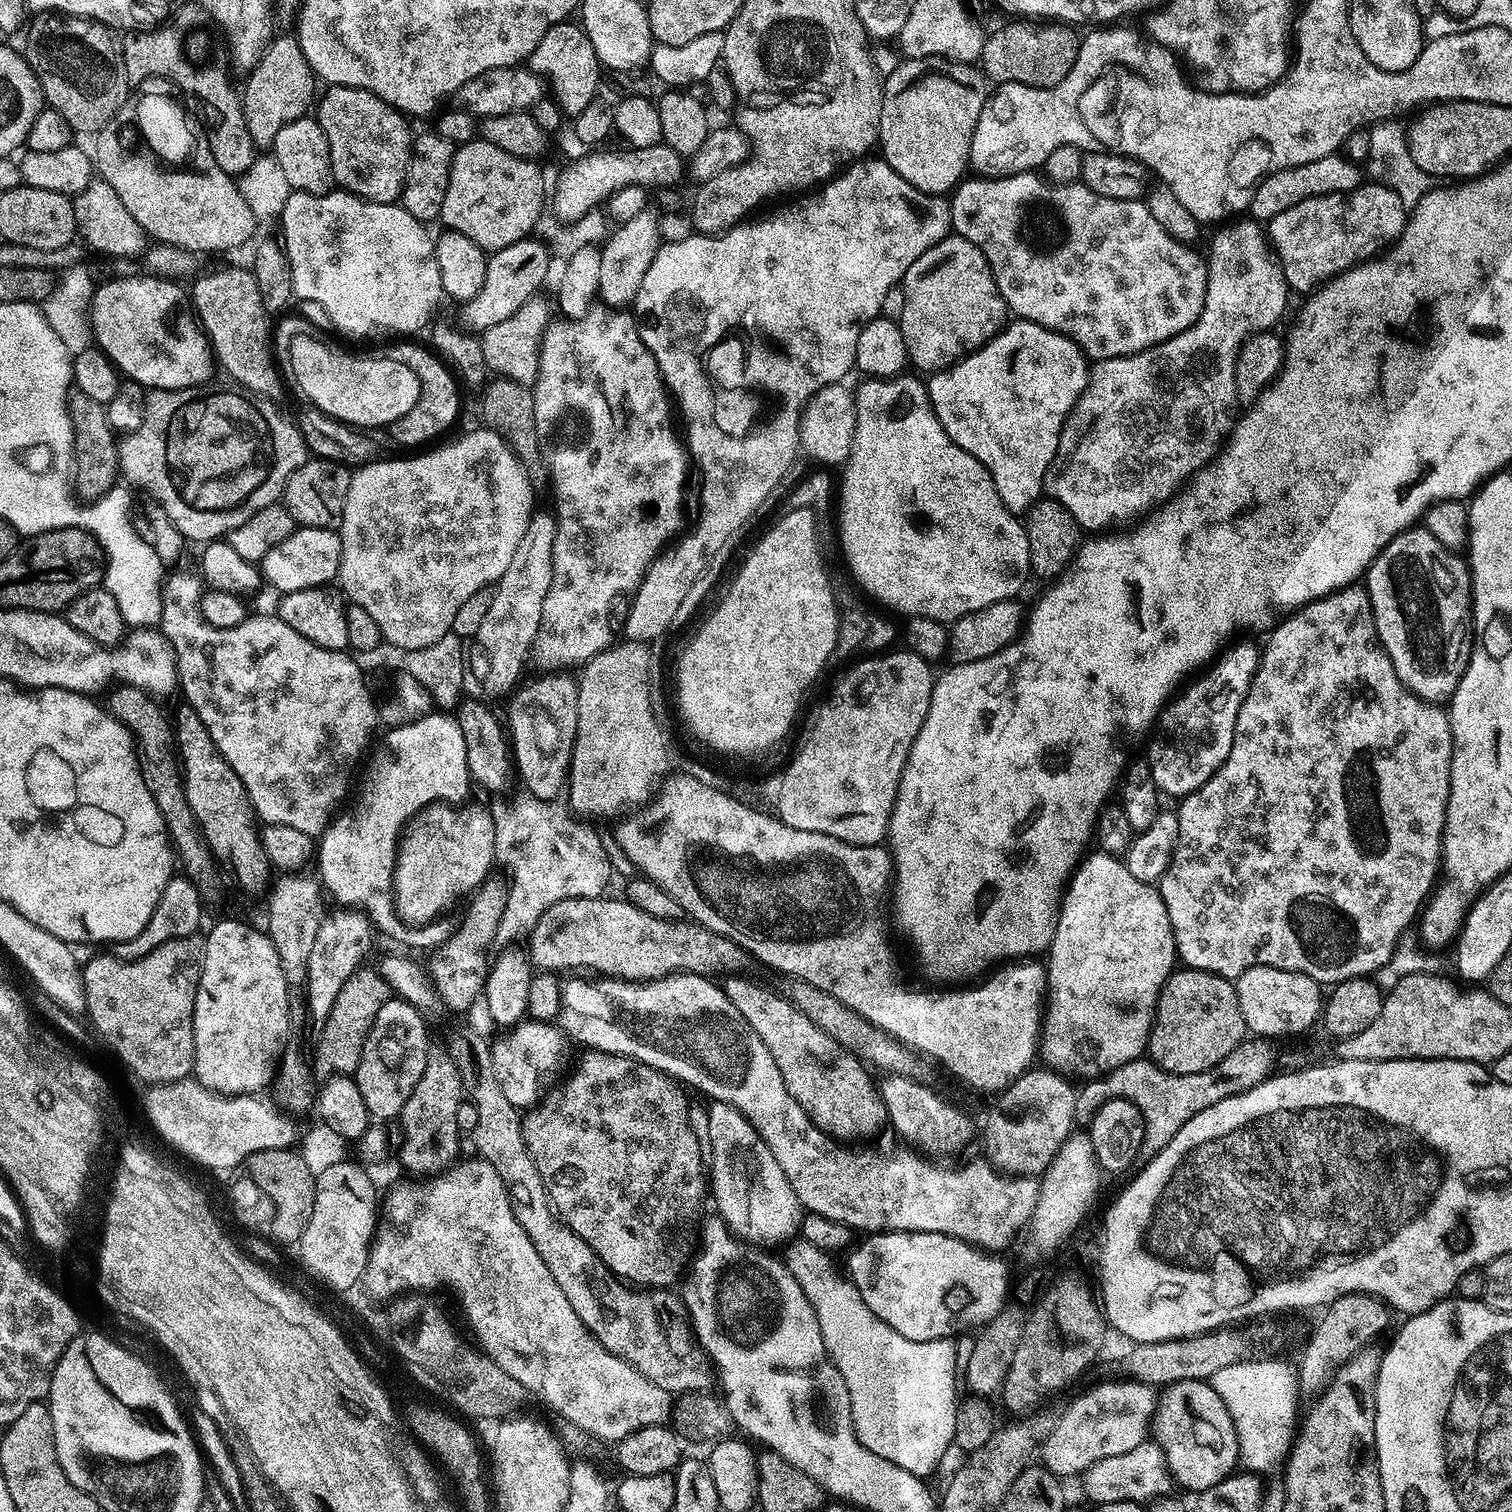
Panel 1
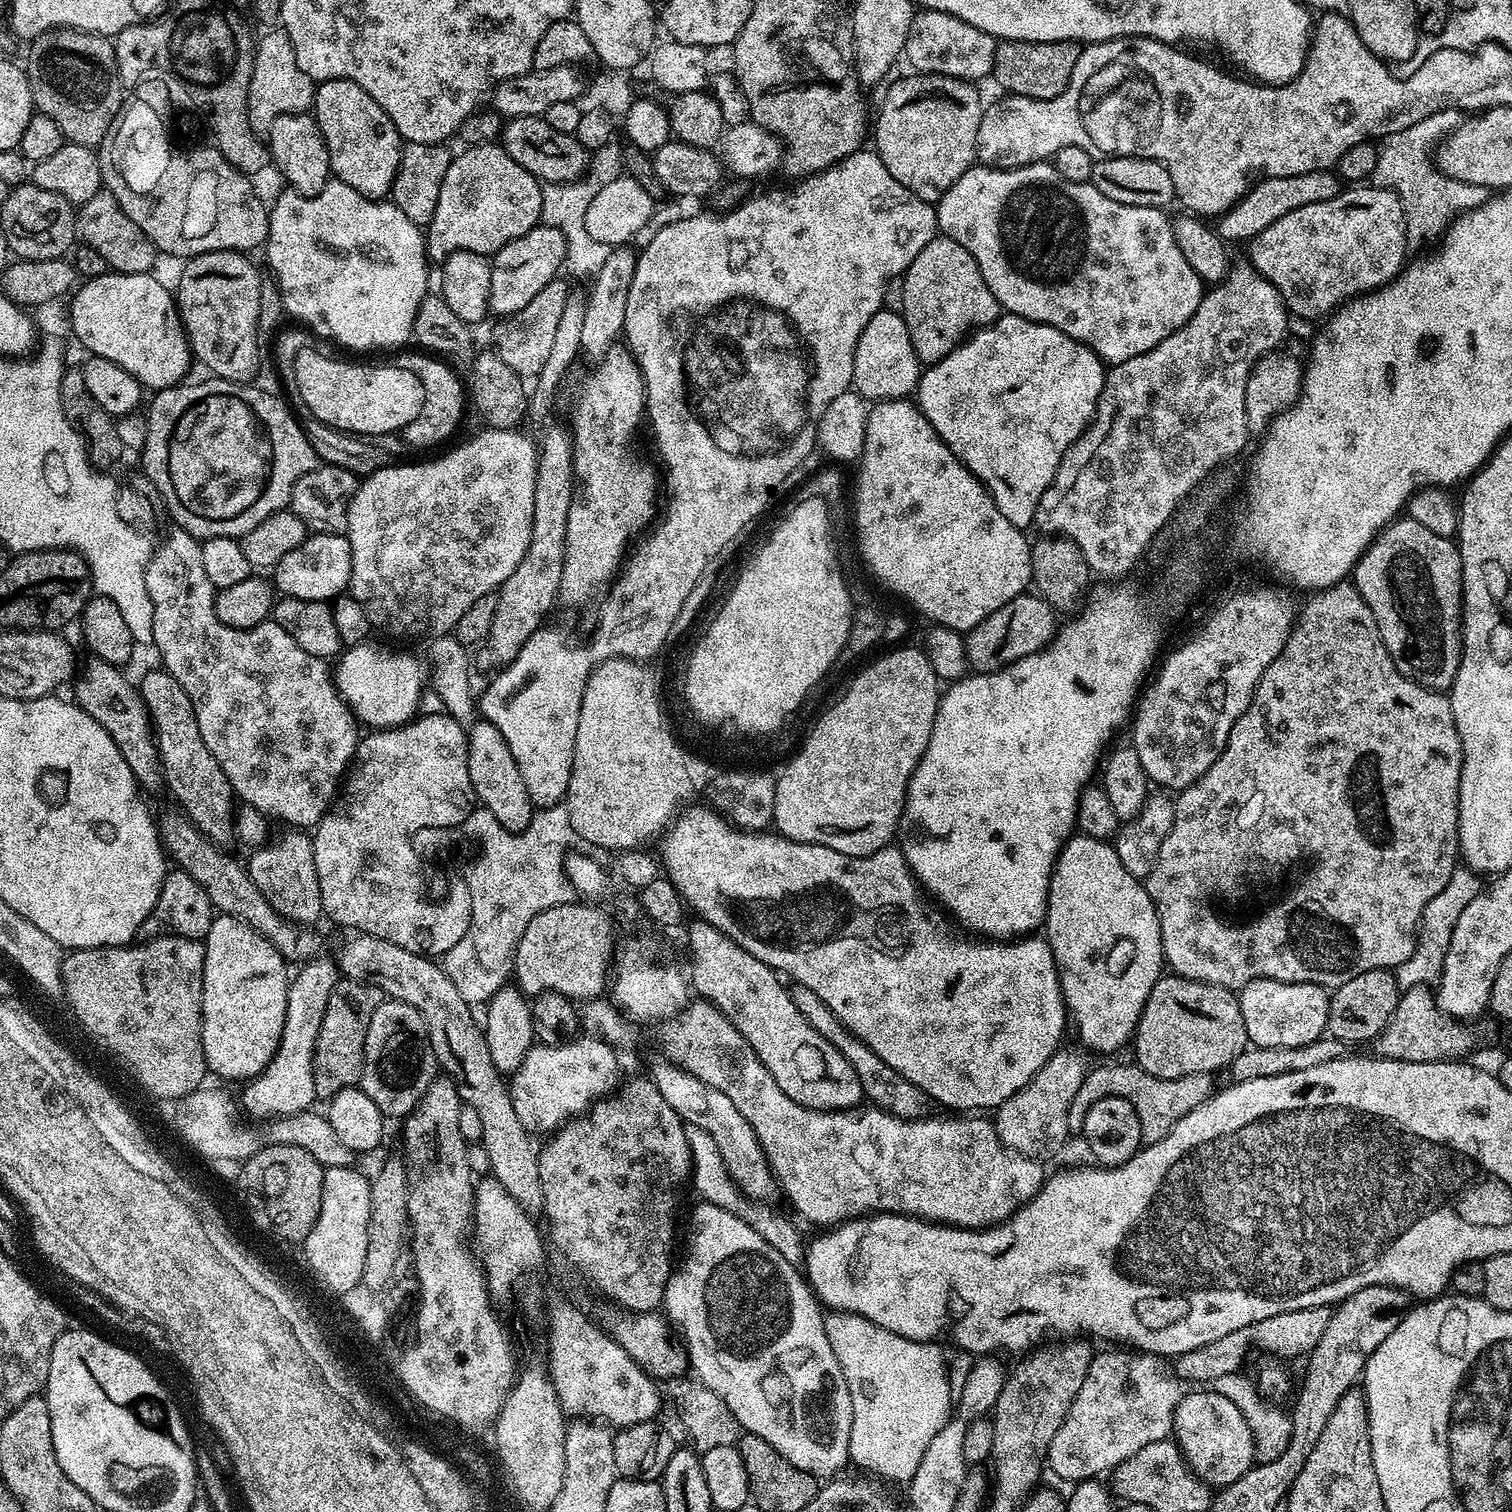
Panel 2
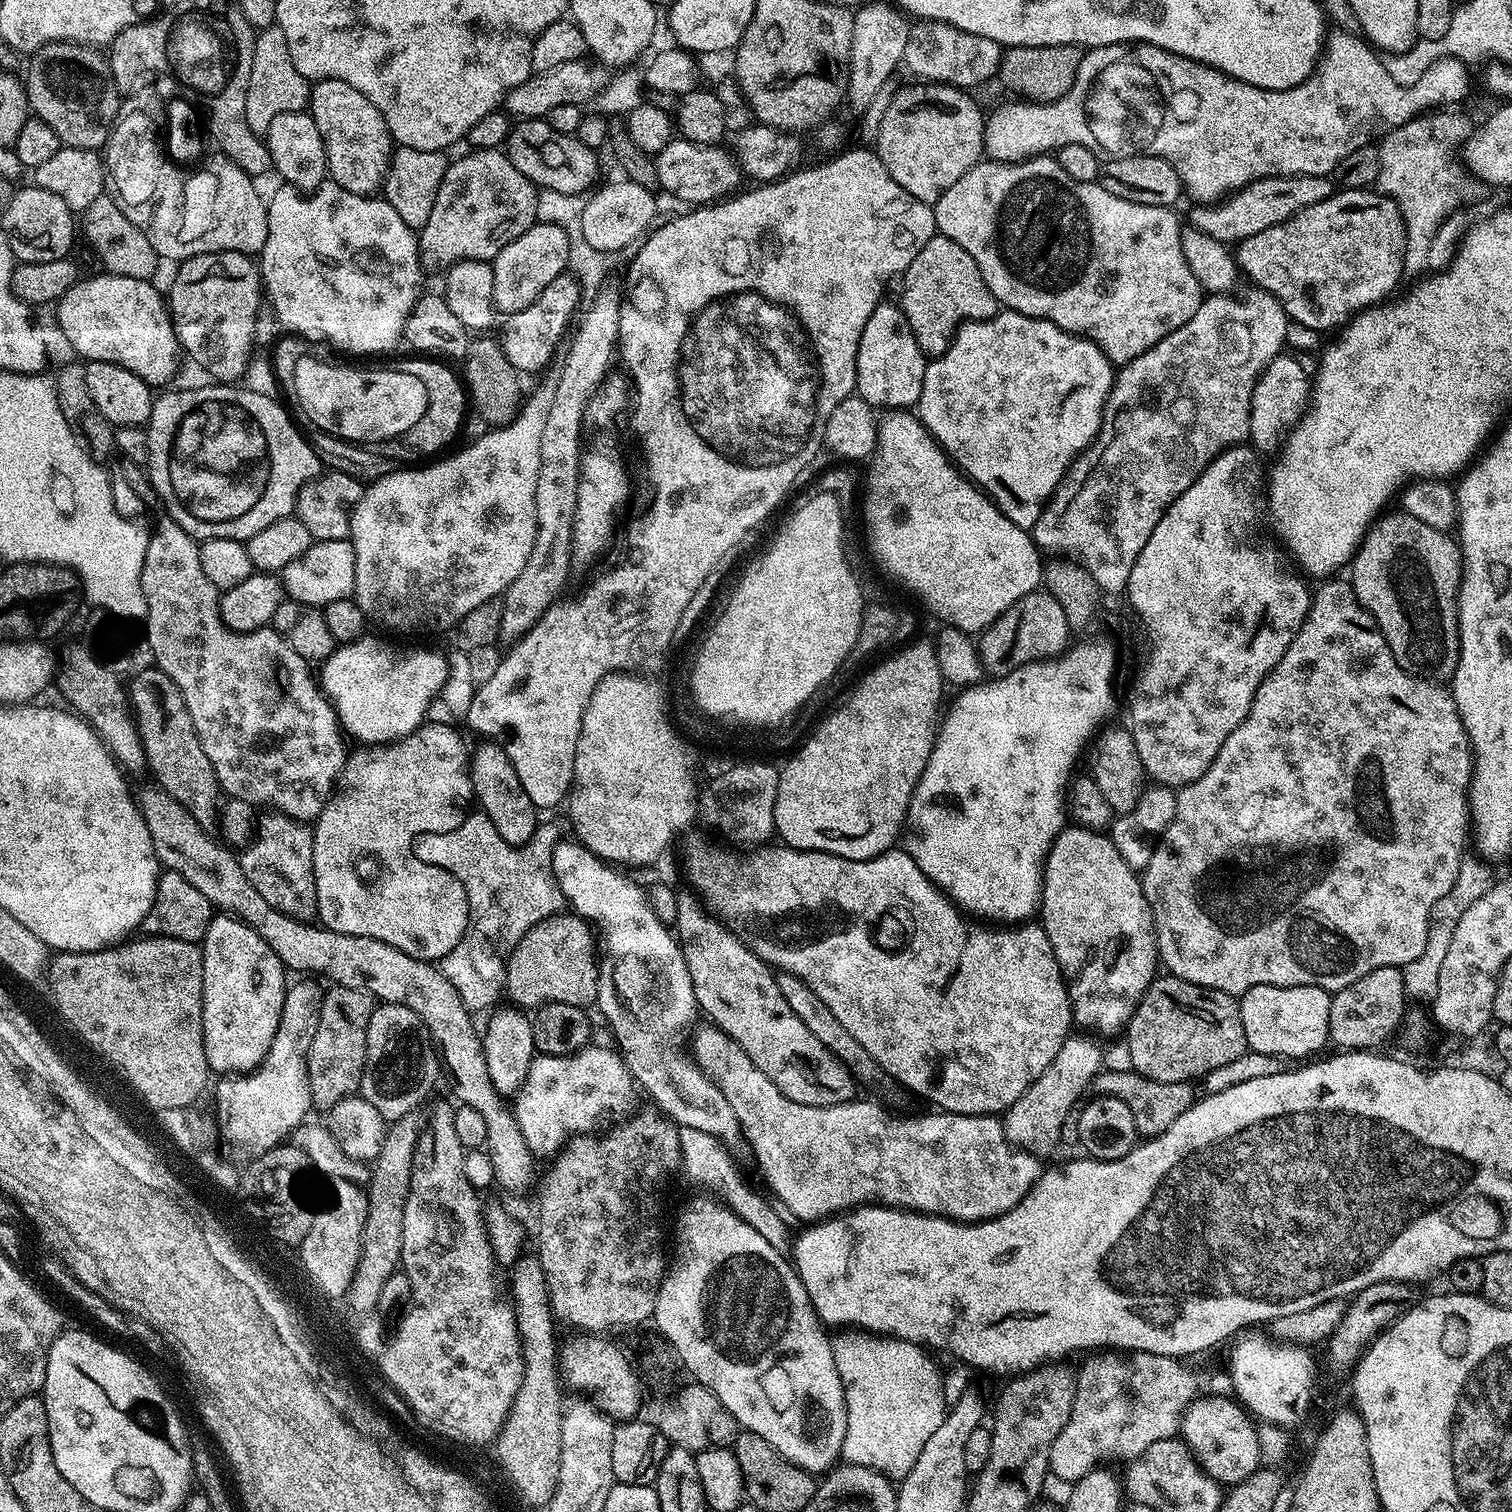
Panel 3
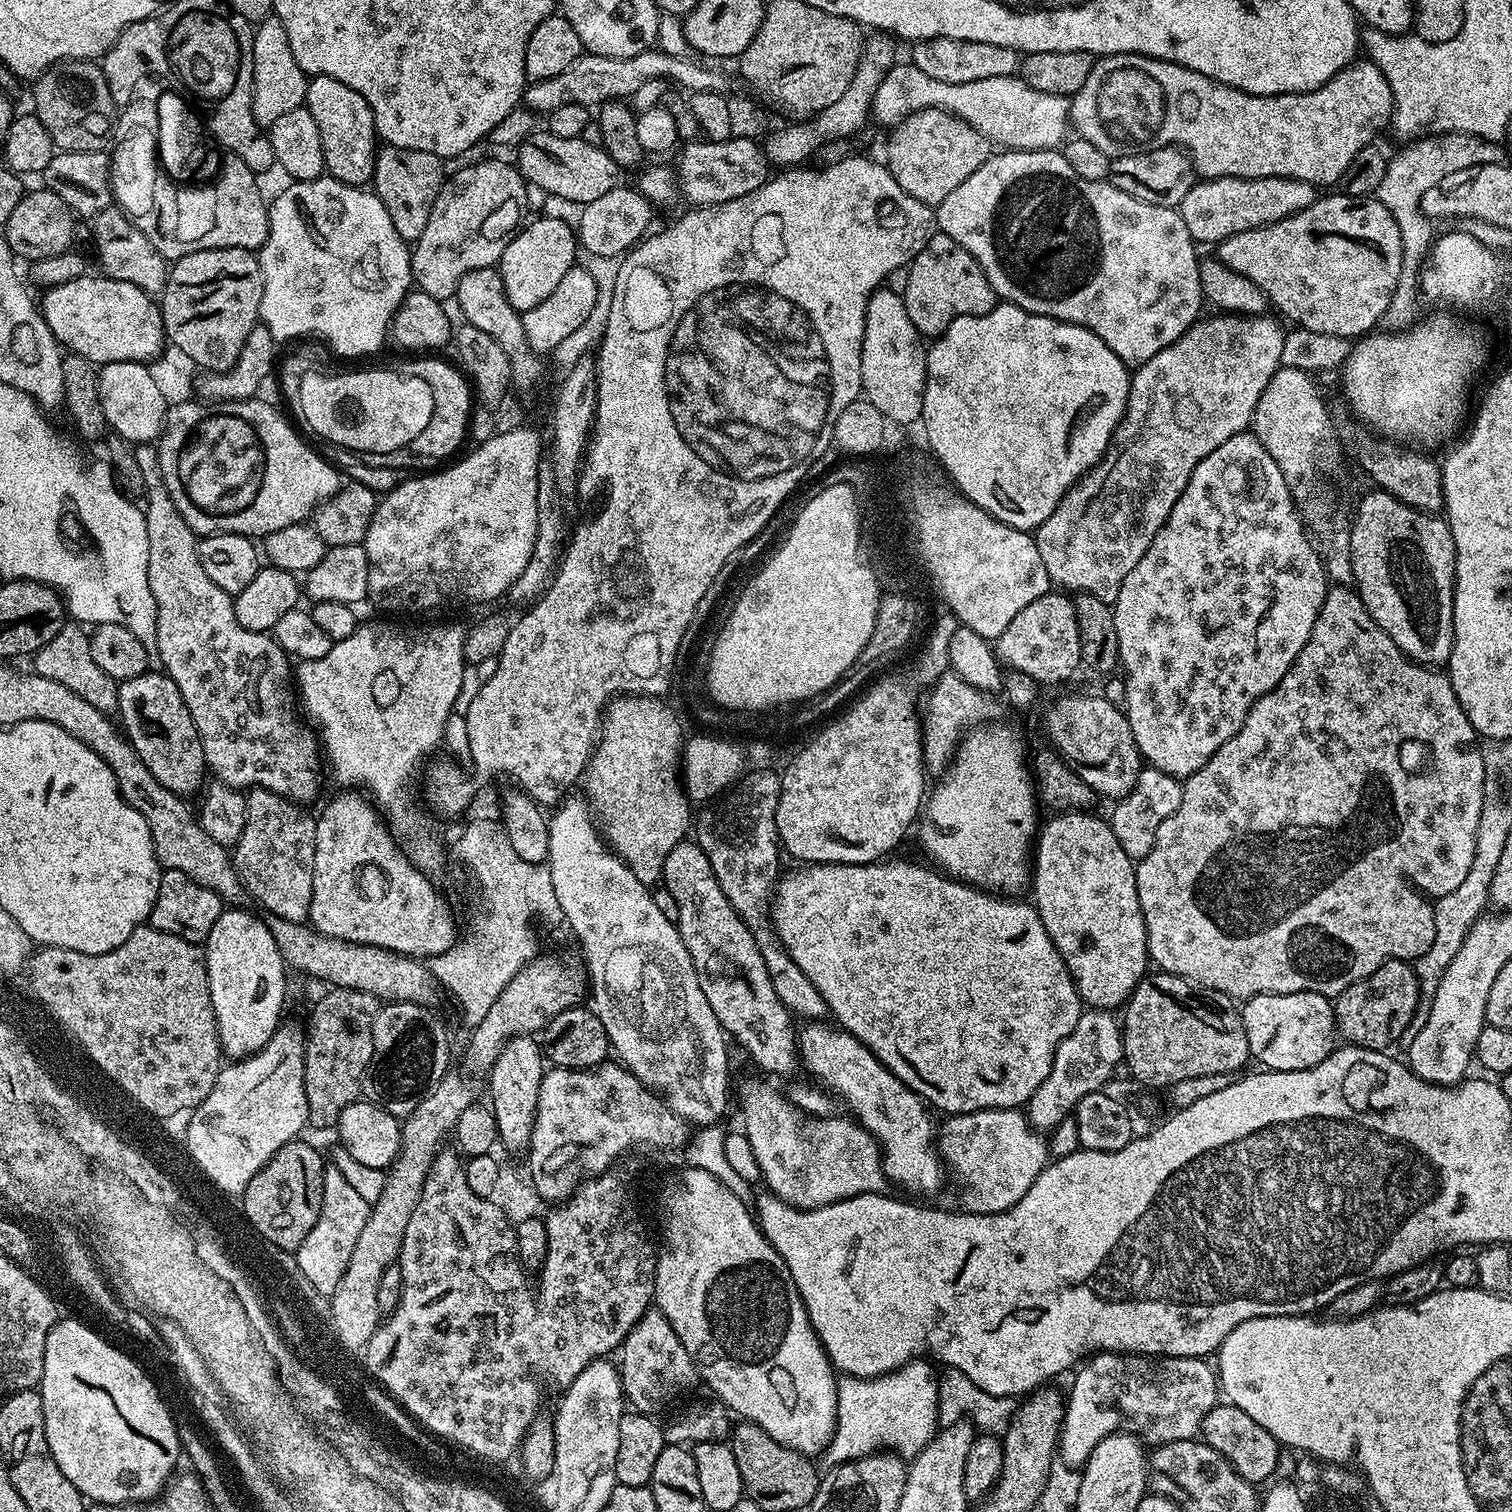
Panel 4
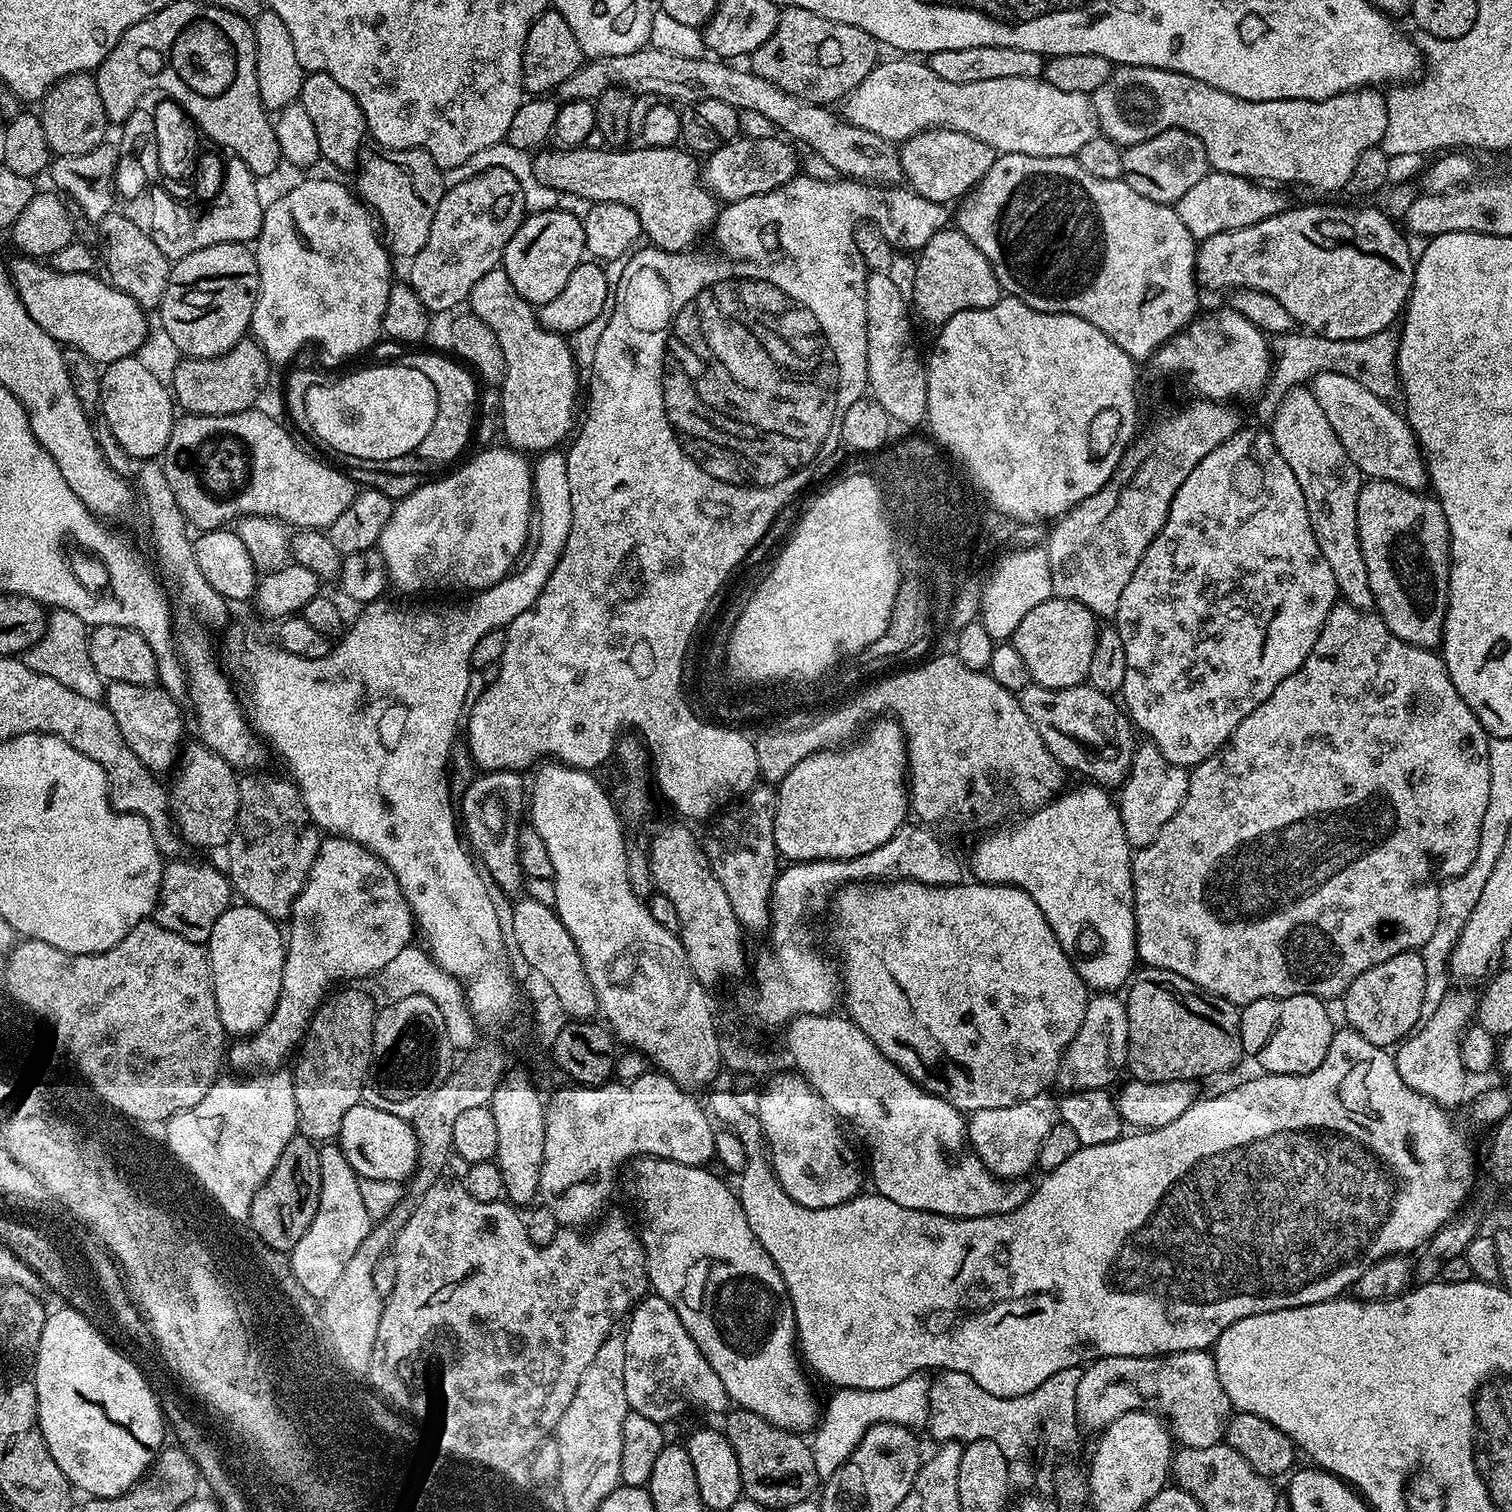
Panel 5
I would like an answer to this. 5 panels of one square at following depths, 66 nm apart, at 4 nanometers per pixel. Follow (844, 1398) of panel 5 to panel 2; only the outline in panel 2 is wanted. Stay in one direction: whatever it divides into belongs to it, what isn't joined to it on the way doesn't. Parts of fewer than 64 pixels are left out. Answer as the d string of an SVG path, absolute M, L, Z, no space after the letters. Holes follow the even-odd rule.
M833 1311L825 1315L824 1325L826 1338L830 1338L830 1346L834 1350L834 1358L838 1358L838 1366L850 1390L852 1425L849 1461L853 1465L857 1464L860 1467L857 1469L865 1473L885 1476L888 1480L909 1482L918 1470L926 1446L930 1445L930 1440L938 1434L938 1430L942 1430L954 1408L954 1395L948 1385L946 1356L940 1353L941 1345L936 1342L907 1340L904 1336L870 1322L865 1316L855 1316L853 1312Z

